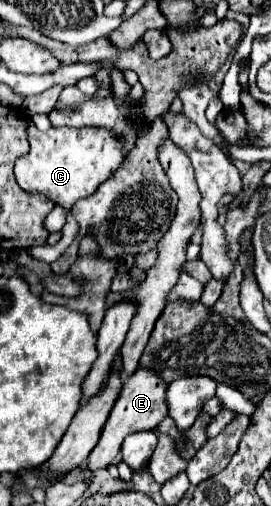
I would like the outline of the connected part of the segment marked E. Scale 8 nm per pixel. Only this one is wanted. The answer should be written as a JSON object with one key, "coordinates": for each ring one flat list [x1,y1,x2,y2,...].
{"coordinates":[[142,367,128,375,122,383,120,395,108,415,106,425,102,427,100,433,100,441,98,445,92,449,86,467,82,471,96,471,96,469,106,469,112,459,120,453,120,443,124,441,126,435,136,433,136,431,146,431,148,427,156,427,164,417,168,415,168,407,166,407,166,387,164,383,160,383,160,379,156,379,156,375,152,375,152,371,144,371]]}

